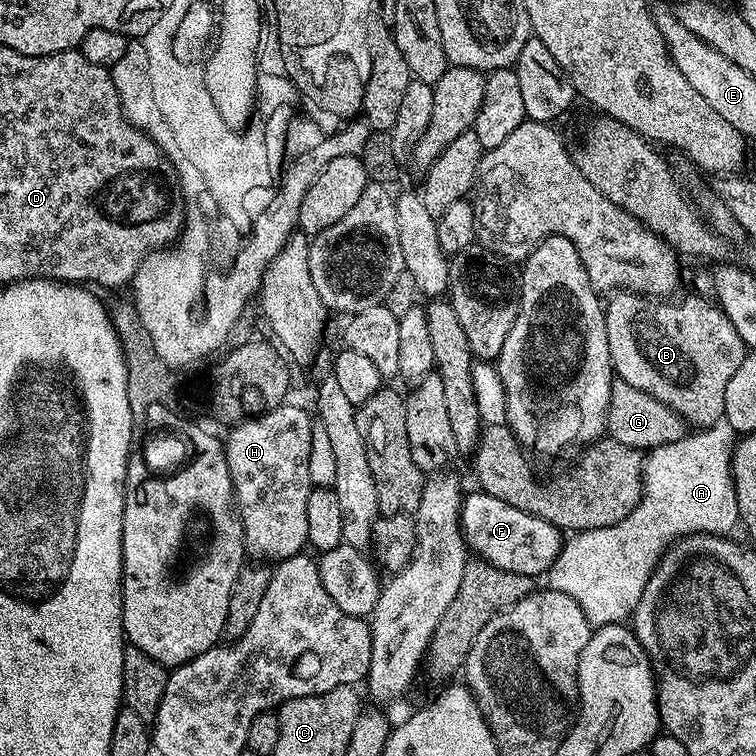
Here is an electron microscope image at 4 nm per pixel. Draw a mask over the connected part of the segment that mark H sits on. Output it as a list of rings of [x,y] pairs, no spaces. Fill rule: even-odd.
[[[285,402],[278,408],[271,408],[269,412],[265,412],[261,415],[251,417],[246,420],[240,421],[231,429],[232,432],[228,436],[228,441],[223,441],[222,447],[226,454],[226,466],[230,470],[230,478],[232,482],[232,491],[234,493],[234,508],[240,518],[240,525],[244,531],[244,550],[245,553],[253,561],[256,562],[279,562],[282,560],[288,560],[292,556],[301,555],[305,551],[308,544],[308,531],[306,530],[306,502],[310,498],[314,485],[310,482],[310,470],[308,469],[308,463],[310,462],[310,450],[312,449],[312,426],[314,420],[313,417],[308,417],[308,412],[304,408],[299,408],[296,404],[291,402]]]

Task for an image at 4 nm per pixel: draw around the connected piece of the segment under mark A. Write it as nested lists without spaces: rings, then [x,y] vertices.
[[[721,422],[713,424],[711,428],[693,431],[691,434],[685,434],[678,442],[670,442],[666,446],[658,446],[651,449],[644,457],[644,489],[640,495],[640,501],[634,510],[630,510],[630,514],[626,518],[622,518],[622,522],[618,522],[614,526],[606,526],[598,530],[586,530],[569,535],[563,541],[558,558],[548,567],[546,579],[548,579],[547,587],[554,592],[562,594],[570,594],[570,598],[574,598],[574,602],[578,602],[578,606],[582,608],[588,619],[588,623],[593,629],[601,628],[607,624],[619,624],[631,613],[636,607],[636,603],[642,598],[646,582],[652,576],[652,572],[656,568],[656,563],[660,561],[664,554],[664,549],[672,543],[673,540],[682,536],[694,536],[703,534],[706,536],[722,536],[731,533],[732,527],[740,524],[740,511],[738,510],[738,502],[736,501],[736,491],[732,485],[732,449],[734,447],[734,433],[728,424]]]

